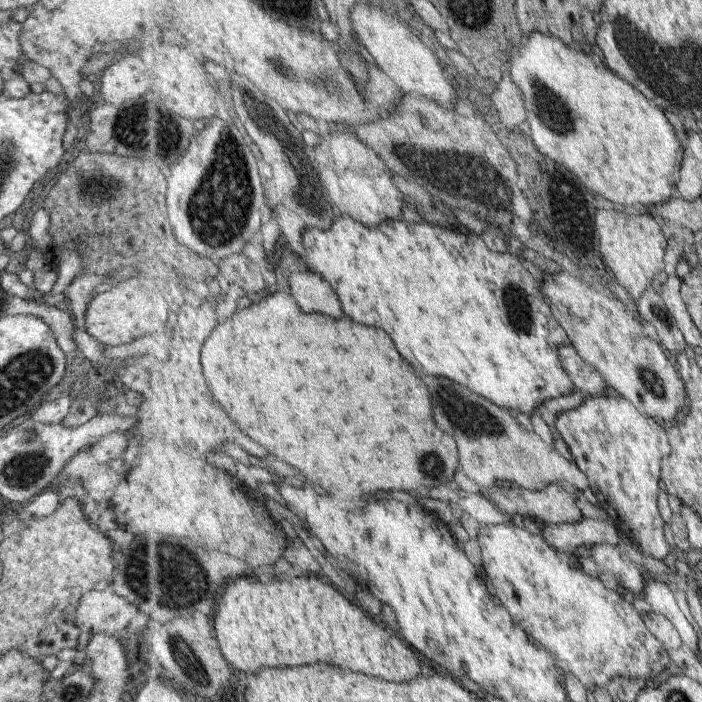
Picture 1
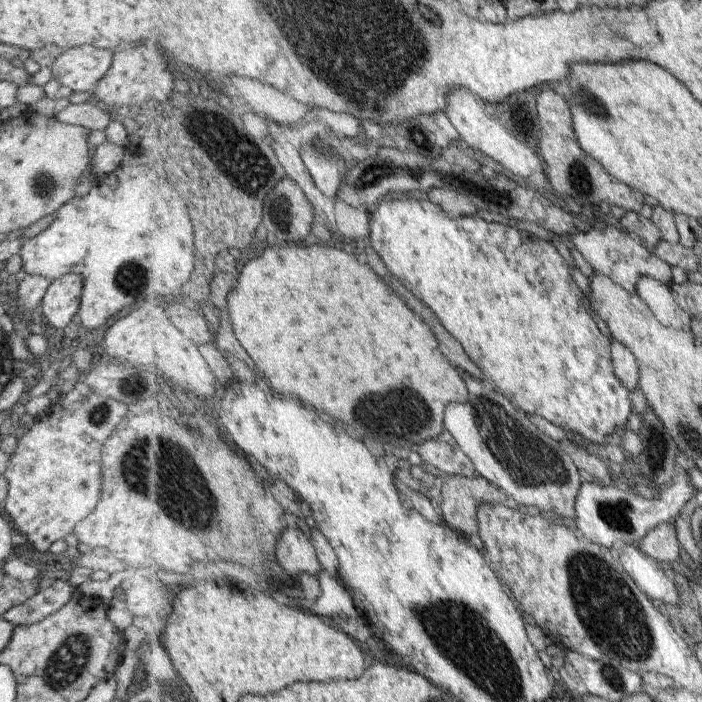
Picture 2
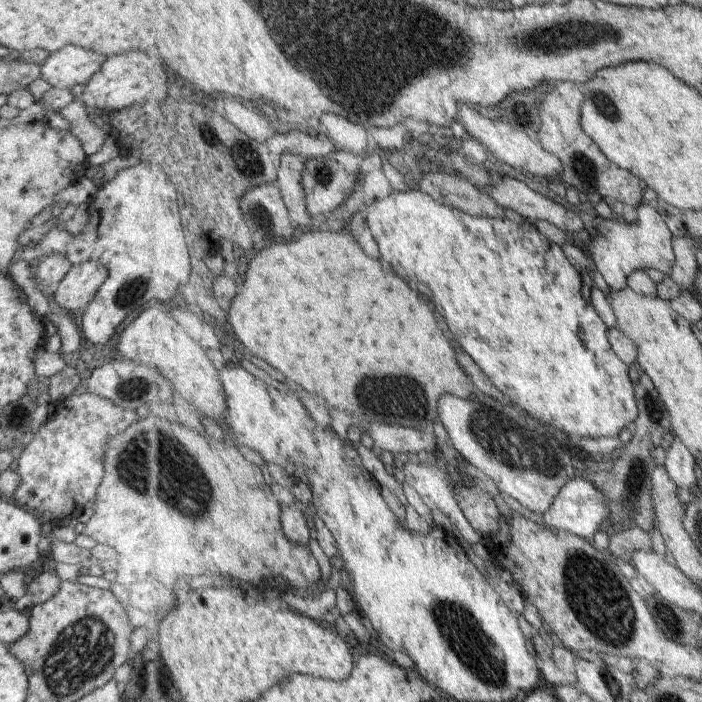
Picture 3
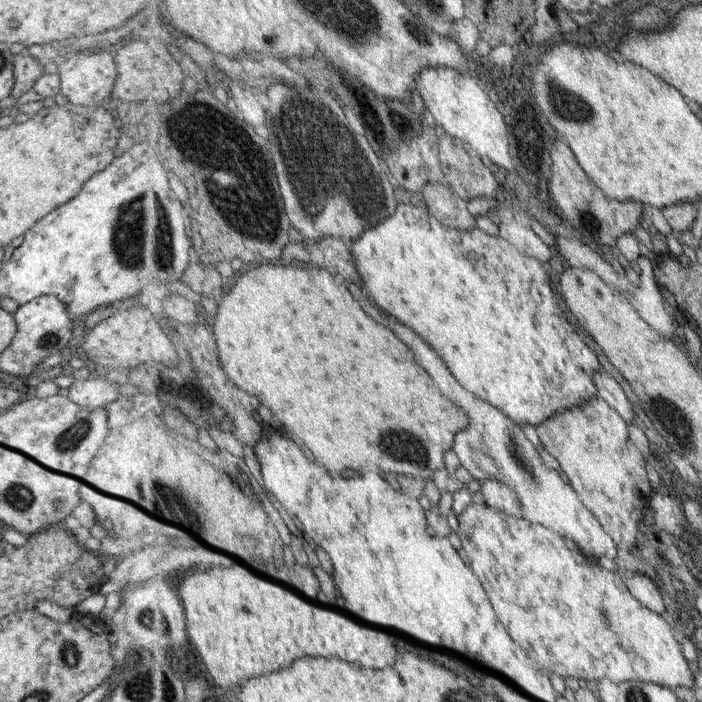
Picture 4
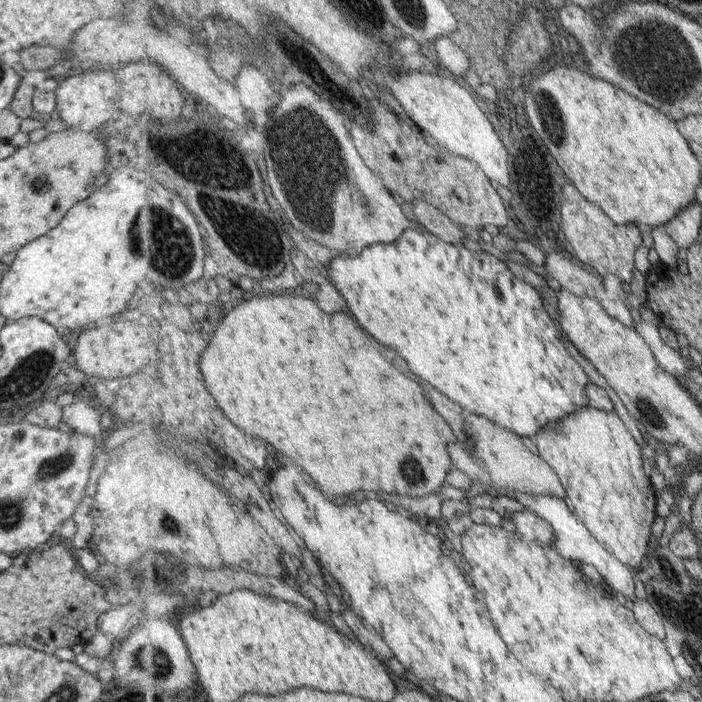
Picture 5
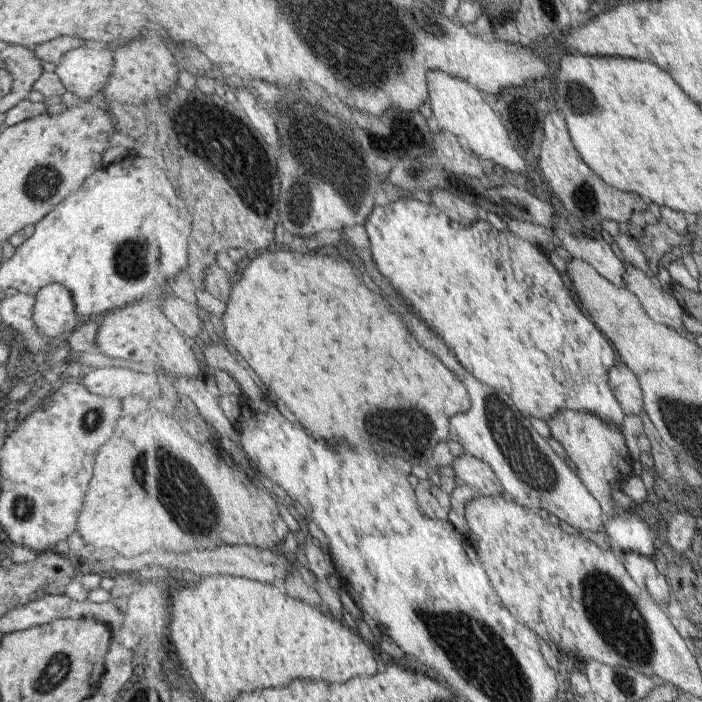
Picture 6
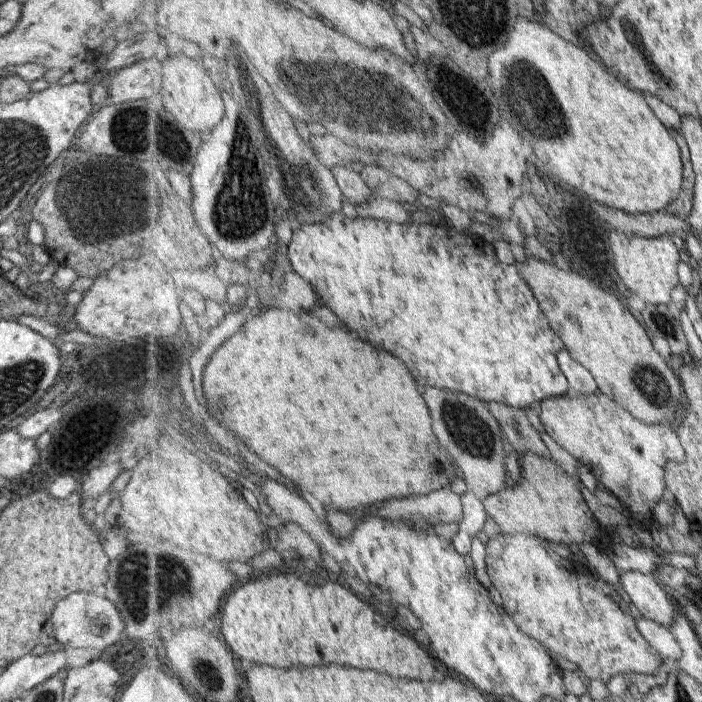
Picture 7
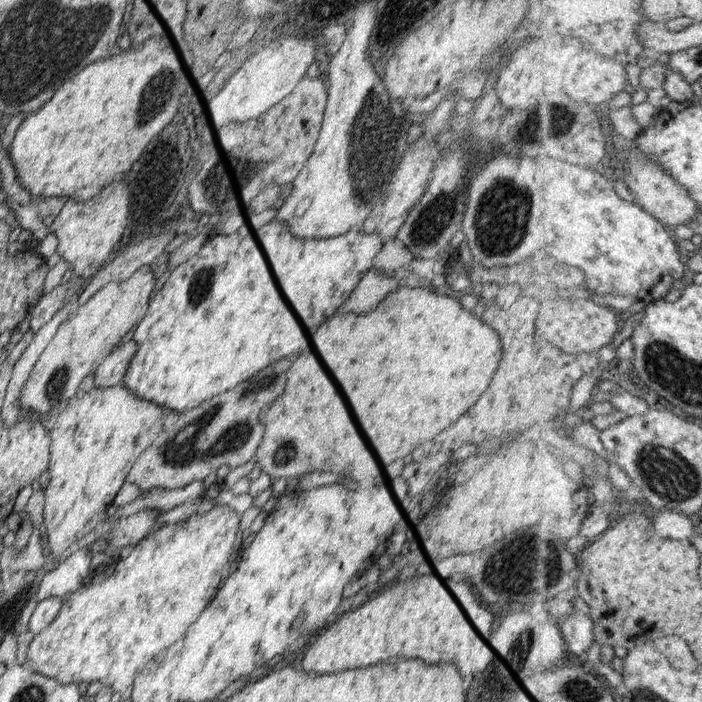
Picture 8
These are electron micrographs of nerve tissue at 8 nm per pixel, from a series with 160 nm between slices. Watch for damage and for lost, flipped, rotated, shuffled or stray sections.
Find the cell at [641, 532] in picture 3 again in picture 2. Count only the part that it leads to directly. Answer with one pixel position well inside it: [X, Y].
[664, 544]

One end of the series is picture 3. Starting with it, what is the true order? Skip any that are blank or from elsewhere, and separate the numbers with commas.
3, 2, 6, 4, 5, 8, 1, 7

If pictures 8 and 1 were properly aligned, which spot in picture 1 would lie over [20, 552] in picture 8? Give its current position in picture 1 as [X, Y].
[684, 554]

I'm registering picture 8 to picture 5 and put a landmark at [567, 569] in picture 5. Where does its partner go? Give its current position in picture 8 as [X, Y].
[134, 546]

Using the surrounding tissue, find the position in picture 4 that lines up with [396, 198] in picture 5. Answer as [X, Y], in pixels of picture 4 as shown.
[401, 181]

